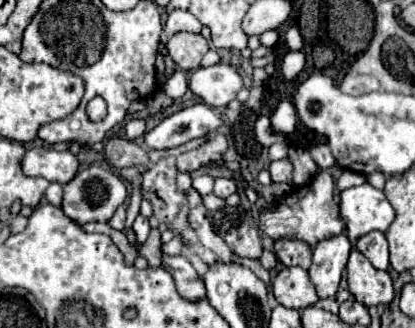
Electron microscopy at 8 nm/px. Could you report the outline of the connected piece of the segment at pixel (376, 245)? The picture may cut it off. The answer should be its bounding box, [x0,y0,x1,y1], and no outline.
[355,231,389,269]

